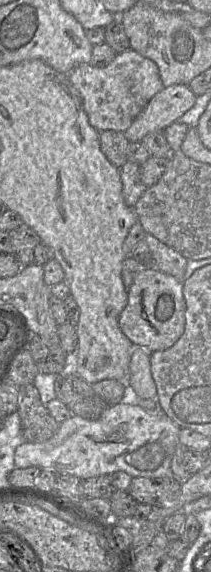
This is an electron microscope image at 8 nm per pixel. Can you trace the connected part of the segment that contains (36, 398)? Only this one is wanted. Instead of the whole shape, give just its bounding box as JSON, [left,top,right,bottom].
[17,384,60,442]

